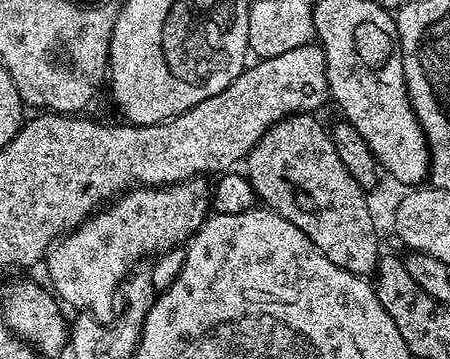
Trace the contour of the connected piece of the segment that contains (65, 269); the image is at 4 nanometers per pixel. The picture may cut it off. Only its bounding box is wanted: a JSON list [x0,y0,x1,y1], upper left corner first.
[45,177,213,321]

